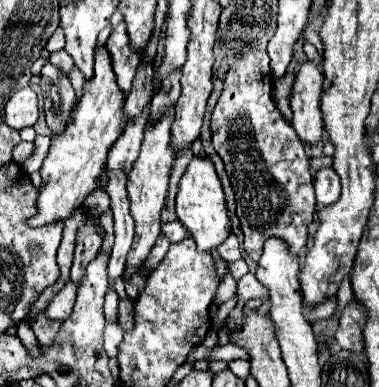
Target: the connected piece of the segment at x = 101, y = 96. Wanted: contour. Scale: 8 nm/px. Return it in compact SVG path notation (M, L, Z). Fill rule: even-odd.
M97 46L93 78L85 80L83 98L75 104L67 128L51 138L49 154L41 166L43 186L39 188L37 214L29 218L27 224L37 228L53 222L65 222L97 188L97 182L107 168L107 154L123 134L123 100L123 90L115 84L115 72L111 72L111 56L107 56L105 46Z

